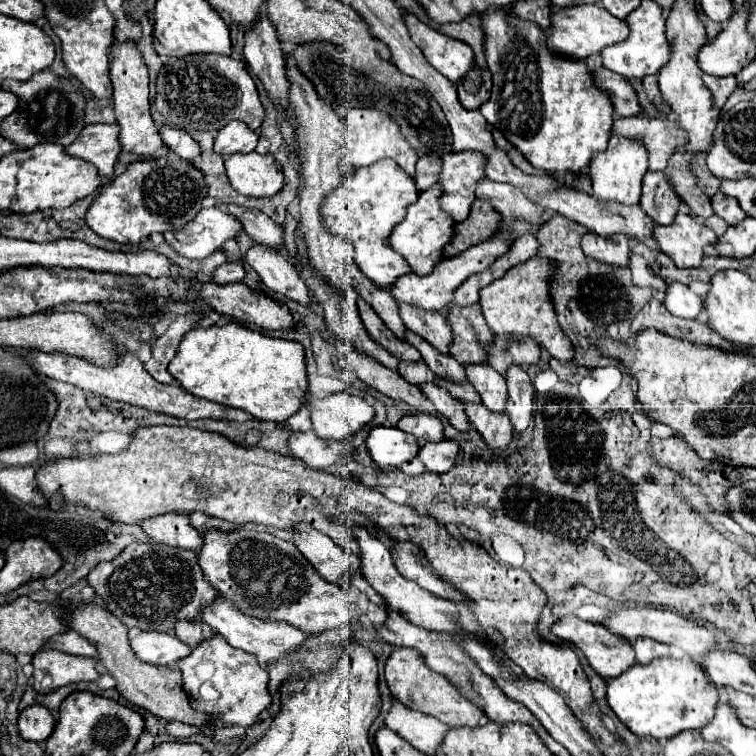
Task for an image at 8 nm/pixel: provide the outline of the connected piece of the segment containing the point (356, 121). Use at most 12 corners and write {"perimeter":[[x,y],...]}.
{"perimeter":[[356,107],[344,133],[354,167],[394,159],[414,175],[418,155],[398,123]]}

